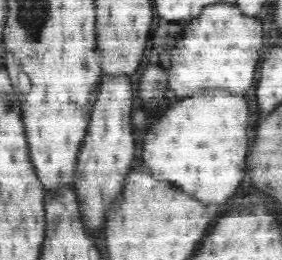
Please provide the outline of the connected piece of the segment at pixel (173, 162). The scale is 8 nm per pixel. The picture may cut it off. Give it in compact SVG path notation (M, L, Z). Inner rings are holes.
M227 91L199 93L195 97L185 99L181 105L179 103L171 105L159 117L159 121L149 127L143 143L143 161L157 181L169 181L203 203L223 203L239 189L241 179L245 179L245 157L249 151L247 127L249 127L249 103L243 97L231 95Z

